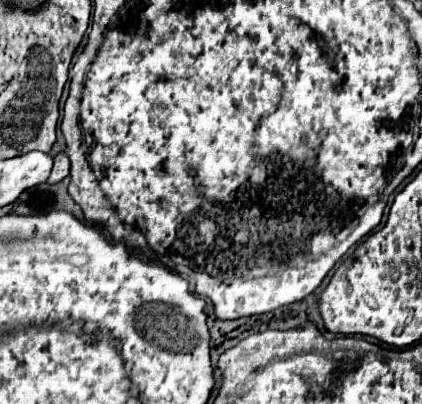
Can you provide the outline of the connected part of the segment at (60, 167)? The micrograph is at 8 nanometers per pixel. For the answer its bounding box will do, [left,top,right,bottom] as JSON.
[49,152,69,184]

